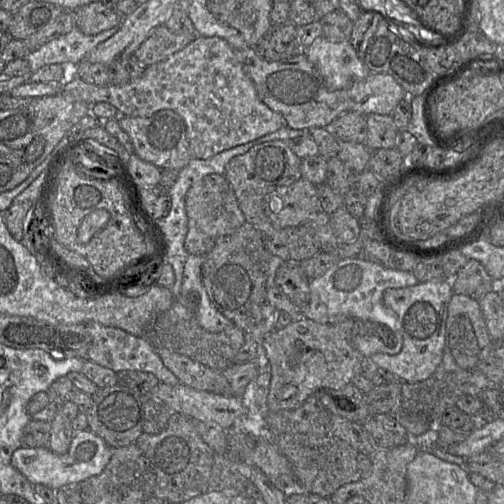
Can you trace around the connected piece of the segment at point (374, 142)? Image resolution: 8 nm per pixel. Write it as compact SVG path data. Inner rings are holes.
M391 115L366 116L367 132L364 144L372 151L394 148L400 129Z

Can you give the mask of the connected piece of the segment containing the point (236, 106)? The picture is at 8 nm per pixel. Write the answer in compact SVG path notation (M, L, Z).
M197 36L180 51L146 67L139 78L130 80L125 85L97 86L86 83L77 76L65 77L59 93L69 101L80 101L90 105L107 102L118 110L120 116L144 117L151 116L160 110L172 110L183 118L191 156L198 159L210 158L285 126L284 118L271 110L258 97L252 80L245 74L236 57L236 50L219 37Z

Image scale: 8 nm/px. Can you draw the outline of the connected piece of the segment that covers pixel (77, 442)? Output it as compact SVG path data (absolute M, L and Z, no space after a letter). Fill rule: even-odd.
M75 432L69 450L64 455L59 455L49 447L19 447L11 457L13 466L21 472L34 486L43 484L52 489L61 489L68 486L77 486L84 480L100 474L109 463L114 449L106 442L91 432Z

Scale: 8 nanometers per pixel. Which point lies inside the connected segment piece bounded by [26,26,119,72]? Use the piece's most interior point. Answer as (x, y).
(72, 47)

